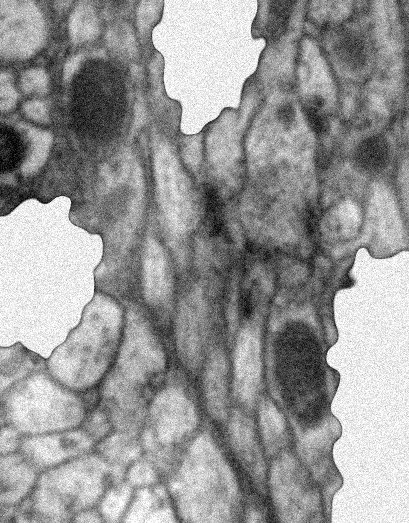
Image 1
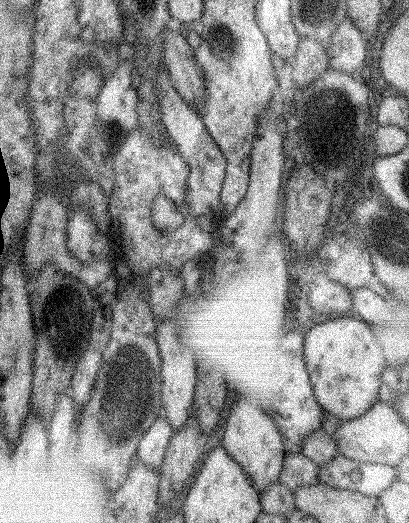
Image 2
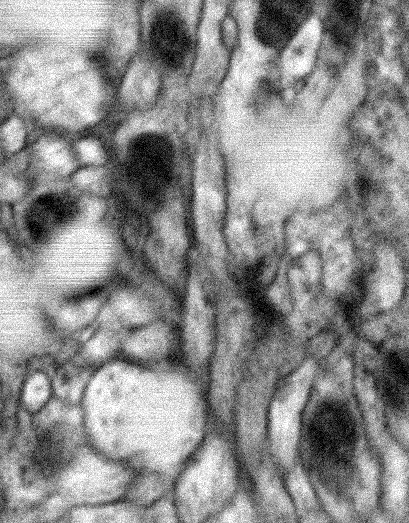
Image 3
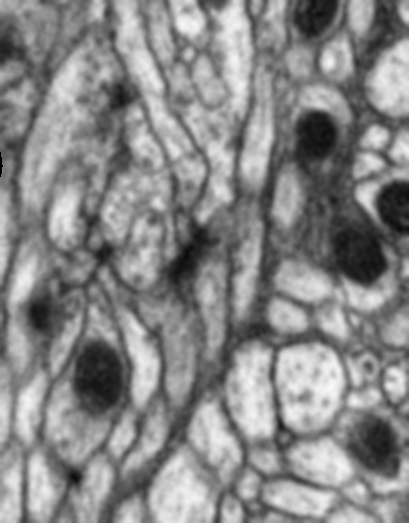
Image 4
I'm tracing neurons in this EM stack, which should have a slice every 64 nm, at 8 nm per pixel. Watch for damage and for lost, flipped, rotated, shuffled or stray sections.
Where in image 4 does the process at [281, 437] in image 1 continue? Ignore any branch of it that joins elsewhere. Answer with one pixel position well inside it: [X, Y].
[122, 435]

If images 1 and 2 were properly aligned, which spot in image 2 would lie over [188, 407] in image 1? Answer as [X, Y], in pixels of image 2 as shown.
[236, 435]

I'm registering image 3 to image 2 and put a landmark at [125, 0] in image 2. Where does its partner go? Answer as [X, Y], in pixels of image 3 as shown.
[359, 58]

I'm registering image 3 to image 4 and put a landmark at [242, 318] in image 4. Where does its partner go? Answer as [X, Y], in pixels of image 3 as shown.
[197, 349]

